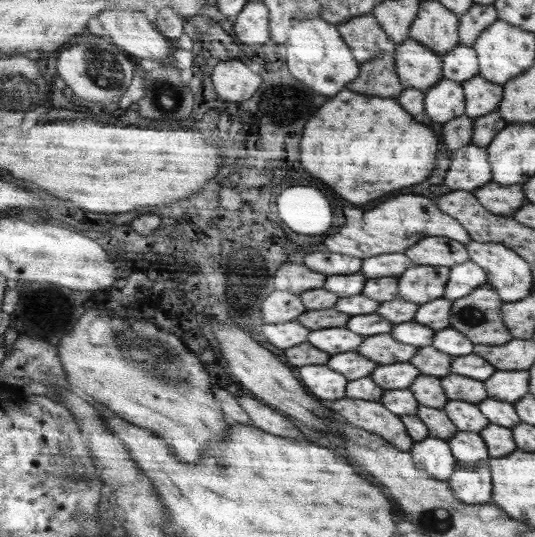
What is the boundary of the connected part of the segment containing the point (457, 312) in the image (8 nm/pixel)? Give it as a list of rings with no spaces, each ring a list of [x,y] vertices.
[[[486,283],[456,299],[451,309],[452,327],[472,343],[500,345],[510,341],[512,335],[506,331],[500,317],[503,302],[499,298],[496,289]]]

